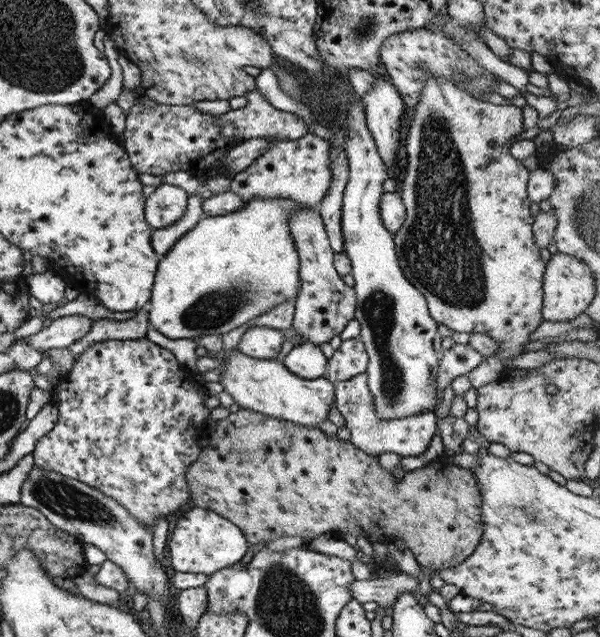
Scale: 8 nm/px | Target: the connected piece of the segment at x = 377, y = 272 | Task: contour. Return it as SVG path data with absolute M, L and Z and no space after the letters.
M362 101L351 102L347 108L347 140L344 142L344 153L348 165L347 183L343 190L340 213L340 230L343 253L350 261L350 274L354 279L353 289L356 293L354 318L359 322L358 340L364 345L368 362L366 365L366 385L373 399L375 415L381 421L403 419L411 415L419 415L423 411L434 411L439 402L435 398L435 377L437 377L438 355L433 352L431 340L438 334L436 321L428 314L426 301L421 292L415 289L403 277L394 252L392 233L381 223L379 198L384 194L381 190L387 178L387 167L377 153L375 142L367 129Z

